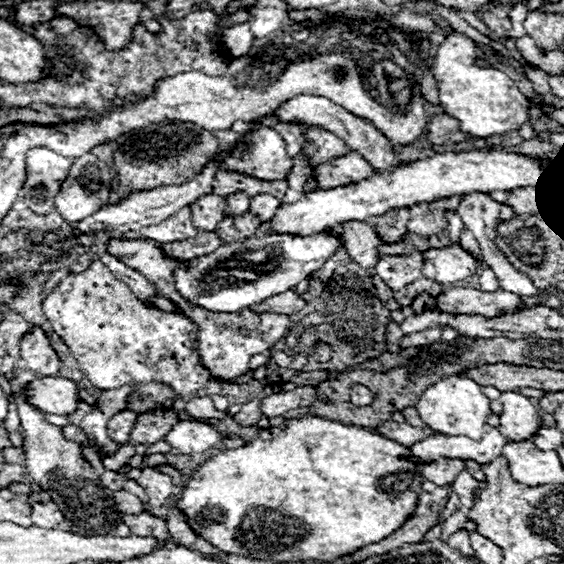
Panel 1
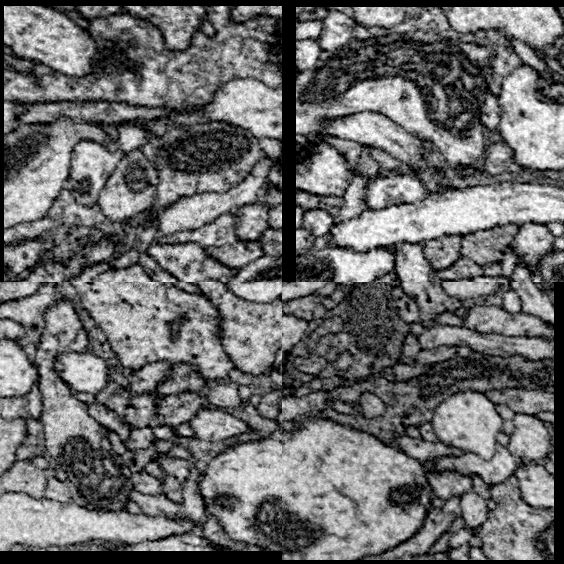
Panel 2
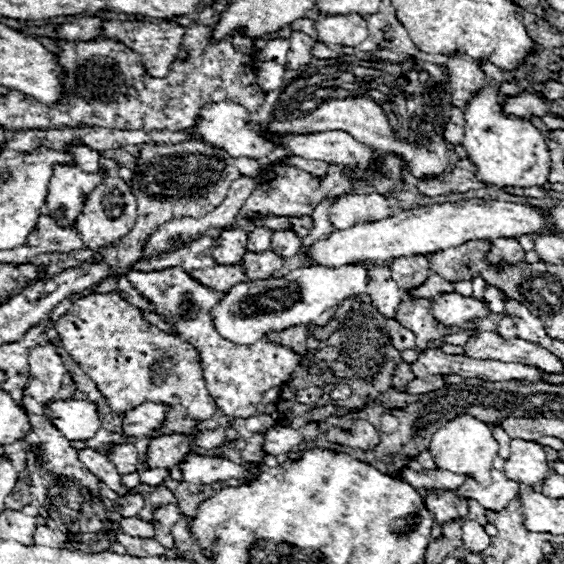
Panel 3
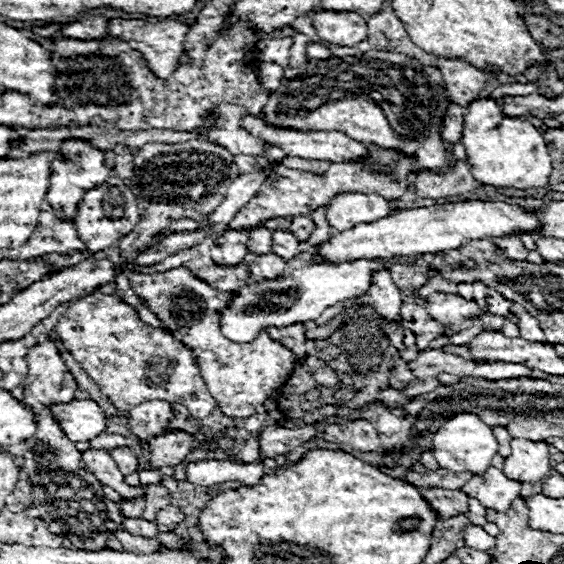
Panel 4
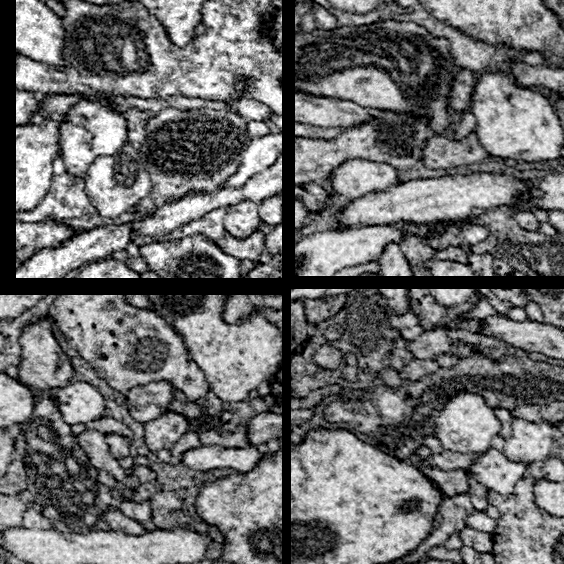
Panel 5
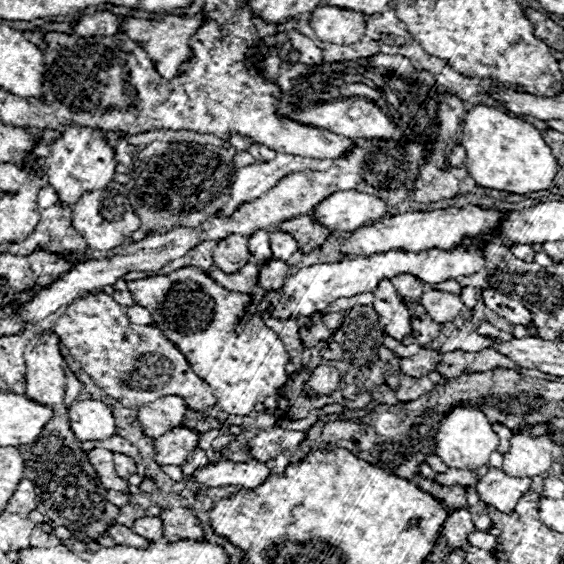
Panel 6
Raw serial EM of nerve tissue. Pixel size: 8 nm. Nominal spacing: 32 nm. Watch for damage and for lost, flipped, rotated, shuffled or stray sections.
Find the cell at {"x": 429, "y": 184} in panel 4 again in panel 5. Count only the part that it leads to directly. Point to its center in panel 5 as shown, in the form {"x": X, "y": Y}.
{"x": 440, "y": 153}

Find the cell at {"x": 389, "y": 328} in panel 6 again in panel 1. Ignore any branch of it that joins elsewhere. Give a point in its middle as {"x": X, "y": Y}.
{"x": 360, "y": 238}

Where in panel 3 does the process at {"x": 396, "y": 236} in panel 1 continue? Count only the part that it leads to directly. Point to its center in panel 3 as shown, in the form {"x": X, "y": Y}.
{"x": 411, "y": 273}

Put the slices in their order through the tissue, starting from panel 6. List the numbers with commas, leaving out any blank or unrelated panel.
6, 5, 4, 3, 2, 1

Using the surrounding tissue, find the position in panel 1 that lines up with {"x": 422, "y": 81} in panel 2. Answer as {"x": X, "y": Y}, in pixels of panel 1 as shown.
{"x": 358, "y": 59}

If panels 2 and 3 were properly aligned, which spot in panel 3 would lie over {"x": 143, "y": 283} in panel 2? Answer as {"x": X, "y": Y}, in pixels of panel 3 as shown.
{"x": 127, "y": 327}

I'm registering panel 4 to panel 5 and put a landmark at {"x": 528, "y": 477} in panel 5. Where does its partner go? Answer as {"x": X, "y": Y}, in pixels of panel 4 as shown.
{"x": 527, "y": 494}

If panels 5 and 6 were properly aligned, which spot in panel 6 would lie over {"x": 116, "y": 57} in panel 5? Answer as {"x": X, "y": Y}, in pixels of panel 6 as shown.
{"x": 102, "y": 91}

